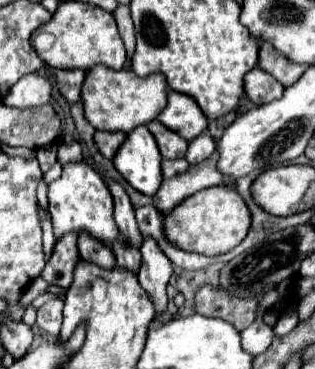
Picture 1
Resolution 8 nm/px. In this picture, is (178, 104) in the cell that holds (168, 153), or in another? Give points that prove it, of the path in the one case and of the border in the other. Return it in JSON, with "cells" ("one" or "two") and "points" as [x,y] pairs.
{"cells":"two","points":[[157,118],[163,125],[165,125],[165,127],[168,127],[171,131],[175,131],[175,133],[178,133],[183,139],[186,139],[190,142]]}

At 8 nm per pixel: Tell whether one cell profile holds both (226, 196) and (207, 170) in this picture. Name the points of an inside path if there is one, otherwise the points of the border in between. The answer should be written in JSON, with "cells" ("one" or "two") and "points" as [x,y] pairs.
{"cells":"two","points":[[164,216],[168,215],[173,209],[176,209],[191,195],[196,195],[199,191],[225,183]]}

